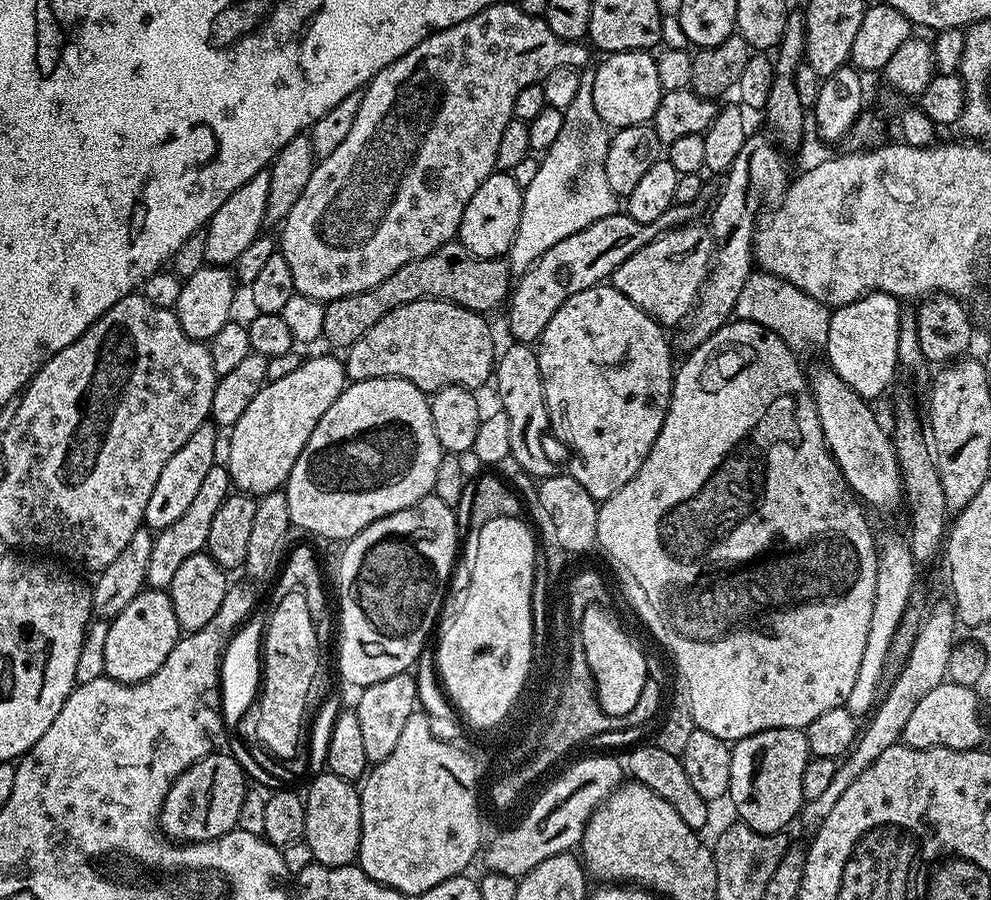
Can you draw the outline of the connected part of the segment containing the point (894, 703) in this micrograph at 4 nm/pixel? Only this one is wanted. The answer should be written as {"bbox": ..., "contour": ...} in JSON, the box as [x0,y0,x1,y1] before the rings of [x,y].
{"bbox":[798,601,958,832],"contour":[[[949,601],[938,603],[929,609],[925,615],[922,627],[912,646],[912,650],[907,658],[906,664],[901,672],[889,683],[889,690],[884,698],[879,701],[873,714],[869,717],[868,726],[859,733],[852,751],[848,753],[844,761],[841,761],[836,768],[834,780],[829,783],[821,797],[805,801],[801,805],[801,811],[798,817],[799,823],[814,832],[820,827],[826,815],[834,810],[835,803],[842,796],[843,791],[847,789],[866,770],[867,766],[872,765],[878,760],[883,751],[888,750],[890,746],[899,743],[903,737],[906,723],[911,717],[912,711],[922,702],[926,695],[934,690],[935,686],[942,684],[947,679],[948,656],[951,648],[956,643],[954,628],[957,628],[958,621],[955,616],[955,608]]]}

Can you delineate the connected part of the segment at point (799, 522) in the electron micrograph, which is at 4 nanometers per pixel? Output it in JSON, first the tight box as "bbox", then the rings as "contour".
{"bbox":[596,318,878,742],"contour":[[[736,318],[710,334],[706,342],[683,357],[684,365],[675,369],[672,396],[668,400],[662,430],[658,430],[658,438],[654,438],[654,446],[650,446],[650,454],[646,454],[638,474],[598,507],[596,542],[599,551],[604,551],[609,566],[624,583],[624,596],[629,606],[640,615],[653,638],[672,655],[684,679],[682,687],[690,694],[695,727],[729,742],[762,730],[803,730],[818,718],[818,714],[845,707],[854,681],[858,679],[866,638],[870,634],[874,585],[878,579],[878,540],[872,537],[872,528],[864,517],[865,509],[858,503],[856,493],[849,488],[828,450],[808,377],[796,358],[797,353],[778,334],[752,321]]]}

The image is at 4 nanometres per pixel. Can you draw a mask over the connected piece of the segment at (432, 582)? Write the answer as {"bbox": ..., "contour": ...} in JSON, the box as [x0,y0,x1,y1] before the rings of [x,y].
{"bbox":[340,494,458,689],"contour":[[[429,494],[406,510],[398,510],[386,518],[378,518],[378,522],[366,526],[366,530],[362,530],[343,545],[344,553],[340,556],[340,676],[346,683],[356,684],[357,689],[365,688],[368,684],[382,682],[382,678],[394,678],[394,674],[409,671],[419,660],[421,652],[426,648],[424,639],[427,638],[432,623],[433,628],[437,623],[436,615],[439,614],[440,603],[444,600],[444,587],[449,587],[454,565],[457,563],[456,528],[458,529],[458,521],[454,509],[446,506],[442,498]]]}

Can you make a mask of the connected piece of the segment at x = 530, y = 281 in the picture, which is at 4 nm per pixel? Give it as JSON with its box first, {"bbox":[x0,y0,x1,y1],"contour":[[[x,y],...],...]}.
{"bbox":[506,203,700,345],"contour":[[[675,203],[666,210],[666,214],[662,214],[662,218],[658,218],[652,224],[634,222],[634,218],[626,214],[607,216],[586,226],[586,230],[578,230],[578,234],[570,234],[570,238],[562,238],[562,242],[554,242],[554,246],[550,246],[550,250],[546,250],[542,258],[534,261],[525,272],[519,273],[511,289],[510,299],[506,304],[511,339],[527,345],[539,341],[542,330],[546,330],[546,322],[554,318],[562,302],[566,302],[582,290],[607,281],[613,270],[622,266],[626,258],[630,258],[630,254],[642,250],[646,242],[658,238],[660,233],[693,223],[699,217],[696,215],[699,214],[700,207],[699,203]]]}

